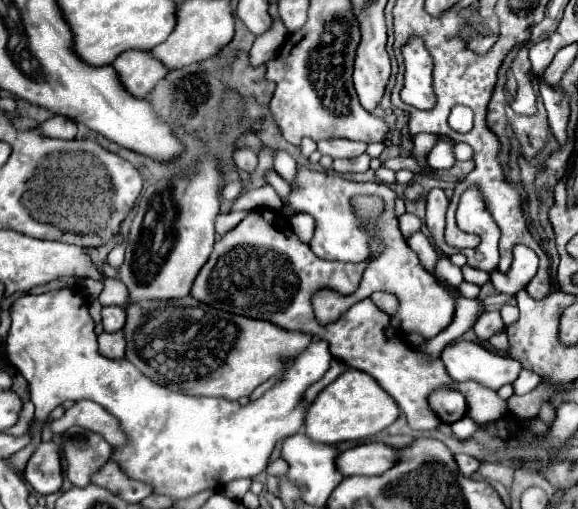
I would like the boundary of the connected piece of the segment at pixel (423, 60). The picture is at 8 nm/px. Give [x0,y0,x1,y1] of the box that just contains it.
[400,36,436,110]

